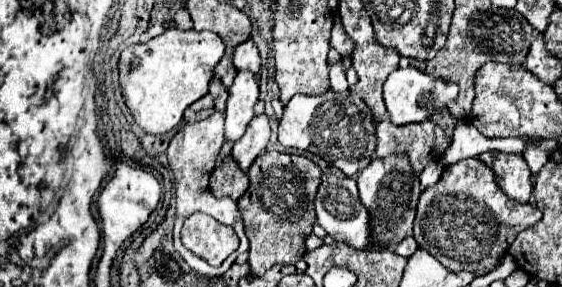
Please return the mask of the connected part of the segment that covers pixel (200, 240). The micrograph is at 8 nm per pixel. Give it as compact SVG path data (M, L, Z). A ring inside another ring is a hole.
M191 215L181 231L183 245L211 266L218 267L239 246L239 237L231 227L209 219L209 215Z

